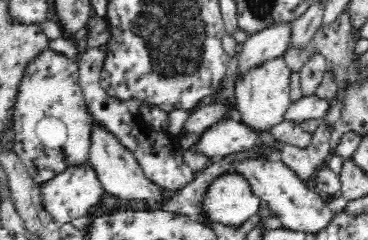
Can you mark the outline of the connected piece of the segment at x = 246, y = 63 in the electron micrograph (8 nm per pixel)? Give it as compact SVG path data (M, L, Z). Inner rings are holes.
M278 21L274 25L268 25L266 29L248 35L238 59L237 76L264 60L282 56L290 46L291 26L290 21Z

